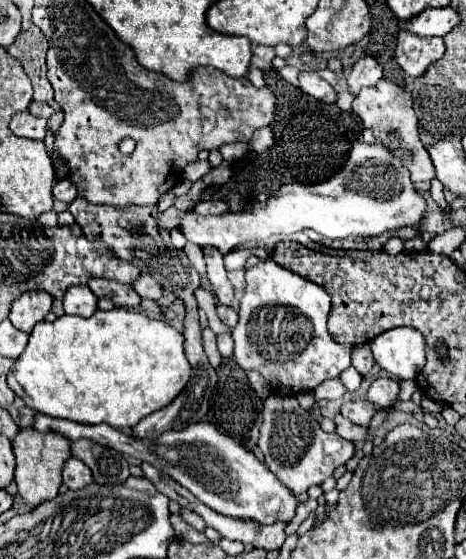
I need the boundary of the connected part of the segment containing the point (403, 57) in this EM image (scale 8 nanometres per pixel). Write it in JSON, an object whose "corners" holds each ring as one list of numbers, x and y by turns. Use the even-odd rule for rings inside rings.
{"corners":[[400,31,396,45,396,61,410,79,426,73,446,51,442,37,420,37,416,33]]}

